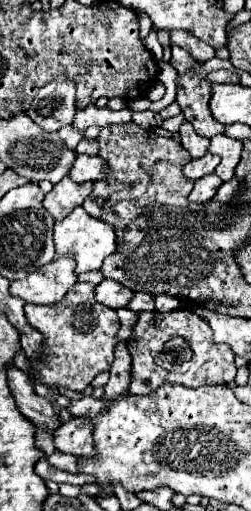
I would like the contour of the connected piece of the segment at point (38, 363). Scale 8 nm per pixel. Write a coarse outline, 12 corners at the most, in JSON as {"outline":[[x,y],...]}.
{"outline":[[78,282],[26,304],[40,384],[82,392],[110,370],[120,322]]}

